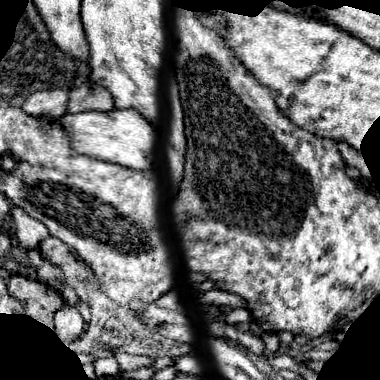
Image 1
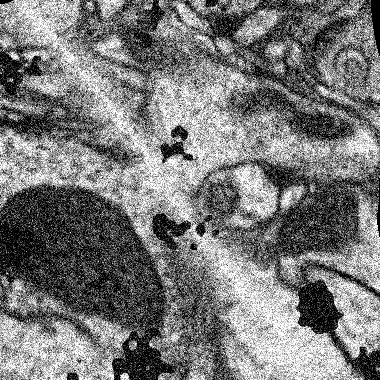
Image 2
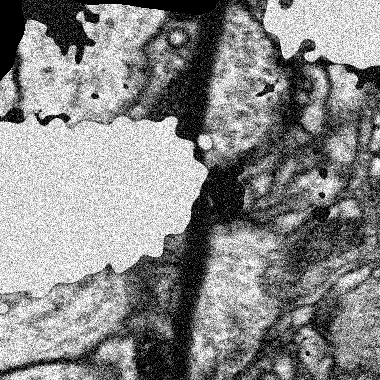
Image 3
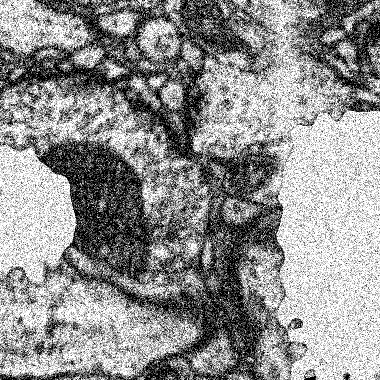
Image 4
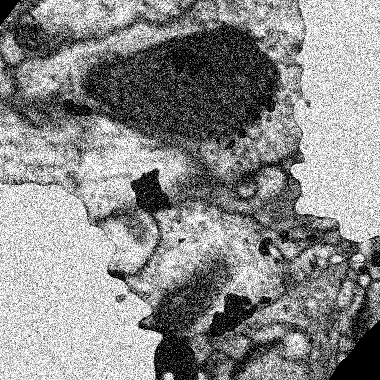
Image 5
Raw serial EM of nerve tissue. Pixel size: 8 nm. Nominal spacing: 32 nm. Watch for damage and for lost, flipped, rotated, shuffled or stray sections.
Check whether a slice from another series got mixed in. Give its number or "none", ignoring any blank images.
none

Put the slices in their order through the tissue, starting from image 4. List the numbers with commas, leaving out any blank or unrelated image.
4, 3, 2, 5, 1

